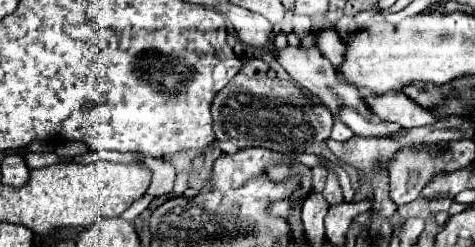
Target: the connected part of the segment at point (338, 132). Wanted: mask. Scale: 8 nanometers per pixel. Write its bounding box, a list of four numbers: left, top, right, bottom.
[331,117,353,141]

